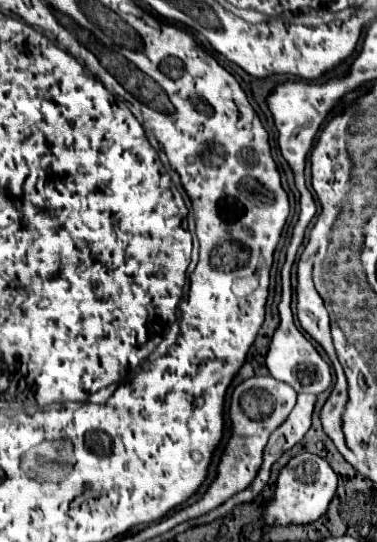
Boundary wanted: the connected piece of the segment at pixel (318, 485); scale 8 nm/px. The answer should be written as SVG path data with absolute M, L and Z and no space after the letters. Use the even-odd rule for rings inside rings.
M309 451L299 453L281 469L279 479L277 479L275 497L271 501L267 501L263 517L269 525L313 523L327 511L327 505L329 505L331 497L335 495L335 489L337 489L337 475L331 469L331 465L315 453L309 453ZM283 491L289 491L289 497L285 497Z

